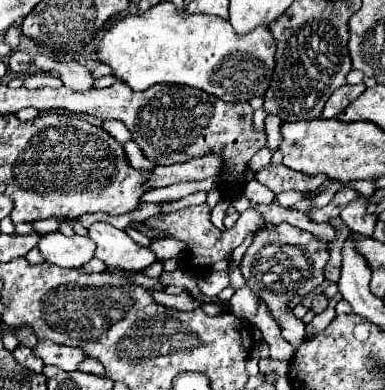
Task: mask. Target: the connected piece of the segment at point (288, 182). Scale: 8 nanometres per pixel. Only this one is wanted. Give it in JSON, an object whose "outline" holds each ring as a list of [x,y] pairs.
{"outline":[[[269,164],[261,172],[257,172],[257,180],[275,194],[287,192],[287,190],[299,190],[303,192],[305,200],[311,200],[319,194],[319,190],[313,190],[313,188],[319,188],[327,178],[321,174],[309,176],[309,174],[293,172],[283,164]]]}

